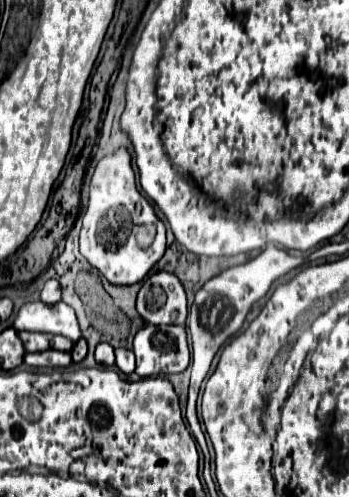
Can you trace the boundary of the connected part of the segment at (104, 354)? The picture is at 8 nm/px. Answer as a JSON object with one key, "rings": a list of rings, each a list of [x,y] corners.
{"rings":[[[98,343],[94,355],[96,355],[96,363],[114,365],[114,349],[112,349],[112,345],[108,345],[108,343]]]}

